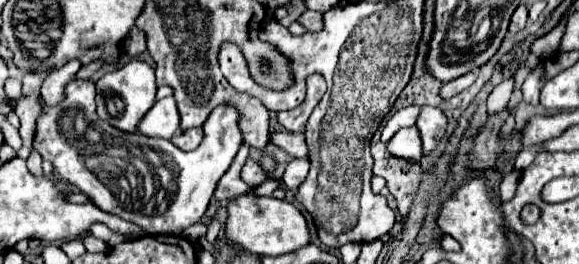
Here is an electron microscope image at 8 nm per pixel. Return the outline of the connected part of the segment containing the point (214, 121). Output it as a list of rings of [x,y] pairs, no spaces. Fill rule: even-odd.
[[[73,80],[65,90],[61,106],[47,108],[37,118],[33,148],[49,160],[57,174],[77,186],[97,208],[121,216],[137,224],[145,234],[181,234],[185,228],[201,222],[219,178],[229,170],[243,138],[237,126],[235,108],[215,108],[205,120],[205,138],[193,152],[181,152],[171,140],[147,138],[143,134],[117,132],[95,114],[95,84],[87,80]],[[101,140],[95,148],[85,142]],[[143,146],[143,156],[139,156]],[[133,160],[141,160],[135,166]],[[143,176],[155,176],[153,196],[145,196]]]

